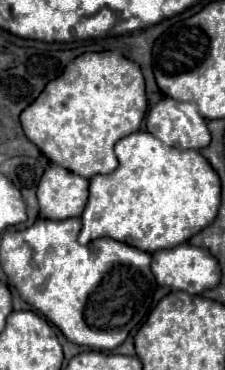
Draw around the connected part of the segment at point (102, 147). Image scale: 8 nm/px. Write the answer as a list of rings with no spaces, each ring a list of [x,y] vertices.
[[[104,50],[104,52],[90,52],[90,54],[82,54],[78,58],[74,58],[64,70],[62,74],[48,82],[48,86],[44,88],[44,92],[28,106],[22,110],[20,114],[20,122],[22,122],[22,130],[26,134],[26,138],[38,146],[38,150],[48,156],[50,162],[64,166],[66,170],[84,176],[84,178],[92,178],[96,174],[110,174],[116,166],[116,154],[114,154],[114,144],[136,132],[142,124],[142,118],[146,114],[148,108],[148,100],[146,100],[146,84],[144,84],[144,76],[140,66],[122,56],[120,52],[114,50]]]

